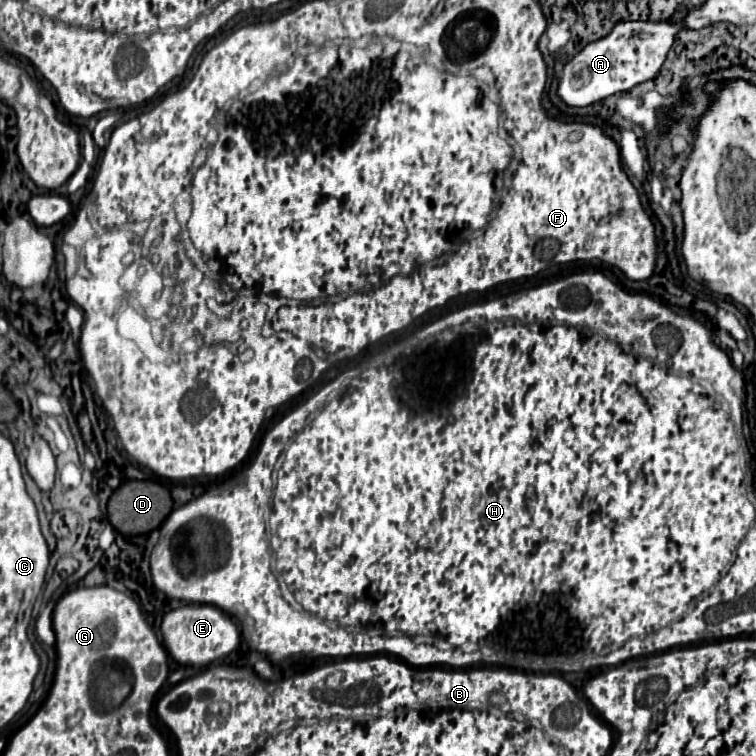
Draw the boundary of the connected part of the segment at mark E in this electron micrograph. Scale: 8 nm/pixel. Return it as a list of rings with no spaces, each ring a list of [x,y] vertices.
[[[187,603],[179,609],[169,611],[161,623],[161,635],[169,655],[183,667],[209,665],[215,659],[233,653],[243,641],[243,635],[233,617],[223,609],[207,603]]]

